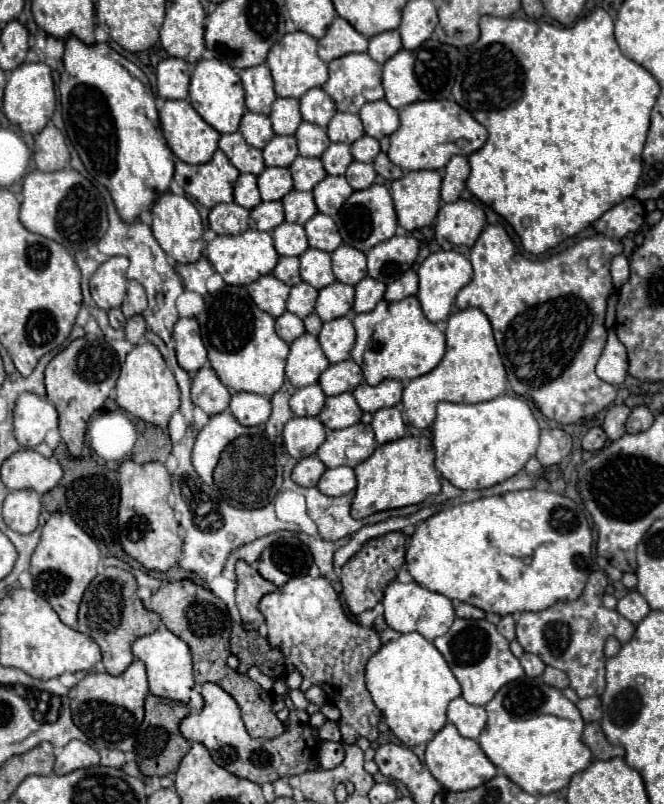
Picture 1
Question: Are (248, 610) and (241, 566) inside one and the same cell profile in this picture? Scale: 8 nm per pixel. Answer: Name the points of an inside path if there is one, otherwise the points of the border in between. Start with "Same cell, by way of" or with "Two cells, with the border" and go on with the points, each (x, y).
Same cell, by way of (250, 595)

